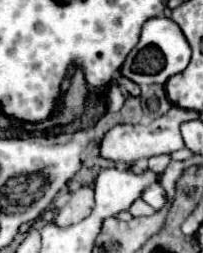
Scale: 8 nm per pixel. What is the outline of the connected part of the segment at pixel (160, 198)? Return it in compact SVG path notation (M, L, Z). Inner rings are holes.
M154 183L154 185L150 185L150 187L142 193L142 199L144 199L148 205L152 205L154 209L162 209L162 207L166 205L166 191L164 191L162 185Z

